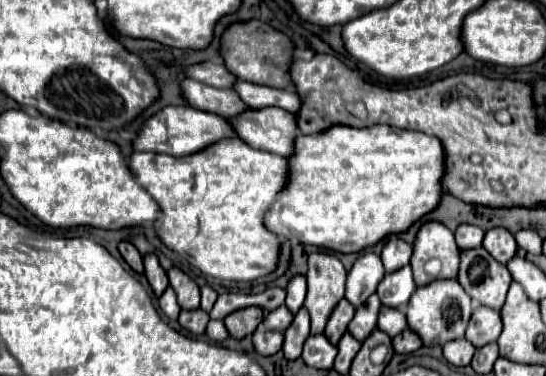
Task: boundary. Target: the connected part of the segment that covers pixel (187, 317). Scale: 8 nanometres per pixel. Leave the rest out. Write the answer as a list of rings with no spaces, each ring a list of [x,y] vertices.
[[[196,308],[196,310],[182,310],[180,316],[178,316],[180,326],[182,326],[184,330],[196,334],[196,336],[202,336],[202,334],[204,334],[208,320],[210,320],[208,314],[206,314],[204,310],[200,310],[200,308]]]

